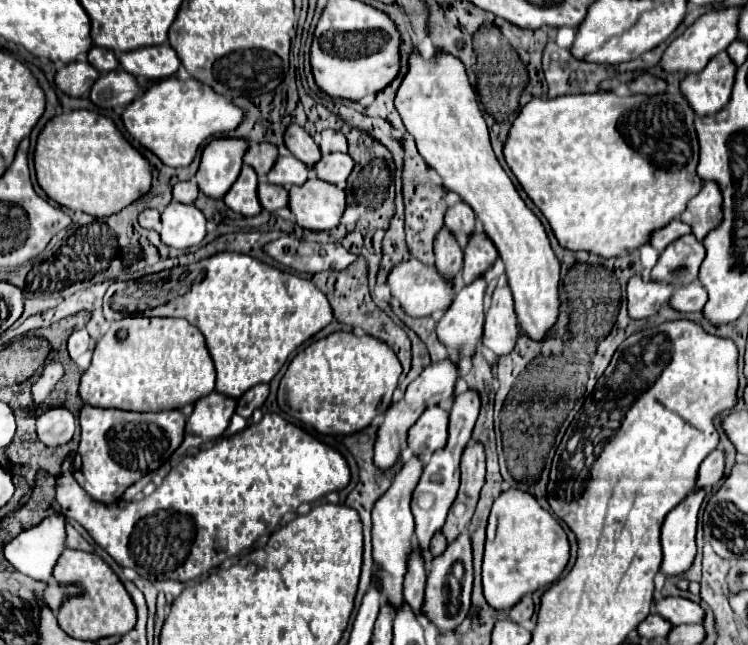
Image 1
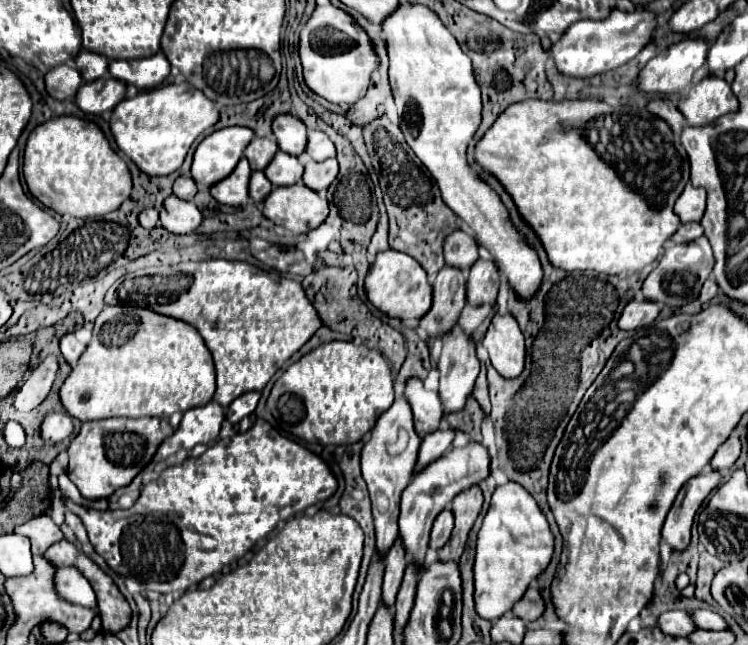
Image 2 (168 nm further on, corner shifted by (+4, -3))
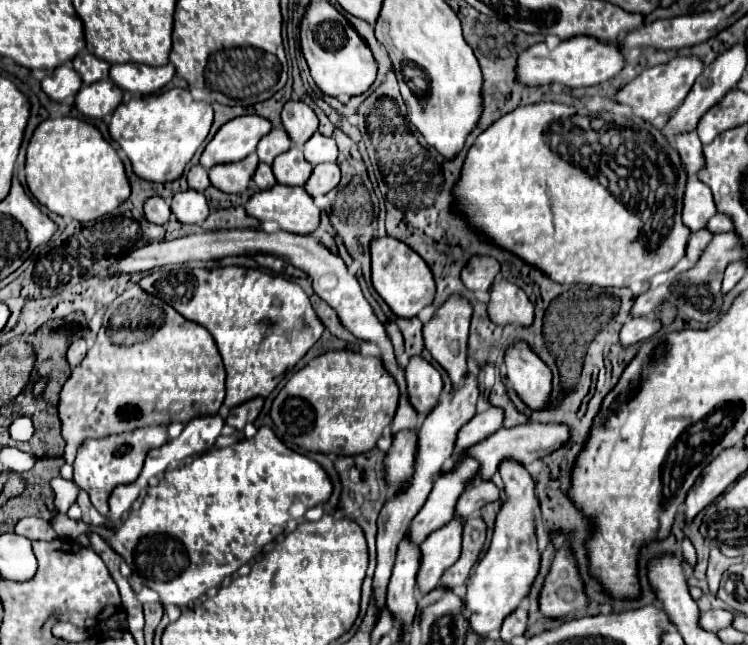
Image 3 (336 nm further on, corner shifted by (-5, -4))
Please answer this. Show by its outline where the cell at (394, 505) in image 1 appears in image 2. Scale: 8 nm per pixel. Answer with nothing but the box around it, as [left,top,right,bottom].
[417,427,459,469]

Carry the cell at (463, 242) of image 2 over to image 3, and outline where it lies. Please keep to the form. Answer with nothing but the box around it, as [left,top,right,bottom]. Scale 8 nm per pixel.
[462,254,500,292]

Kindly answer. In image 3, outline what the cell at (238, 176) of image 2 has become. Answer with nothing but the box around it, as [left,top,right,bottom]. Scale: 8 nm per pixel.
[208,154,258,194]

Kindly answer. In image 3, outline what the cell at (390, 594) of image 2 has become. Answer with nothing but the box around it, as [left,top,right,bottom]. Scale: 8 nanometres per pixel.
[408,458,478,546]

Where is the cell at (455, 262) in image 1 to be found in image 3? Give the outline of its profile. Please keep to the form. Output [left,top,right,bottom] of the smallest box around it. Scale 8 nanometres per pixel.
[422,298,472,386]

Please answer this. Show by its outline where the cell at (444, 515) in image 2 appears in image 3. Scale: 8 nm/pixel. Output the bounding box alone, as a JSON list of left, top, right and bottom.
[456,482,498,518]

